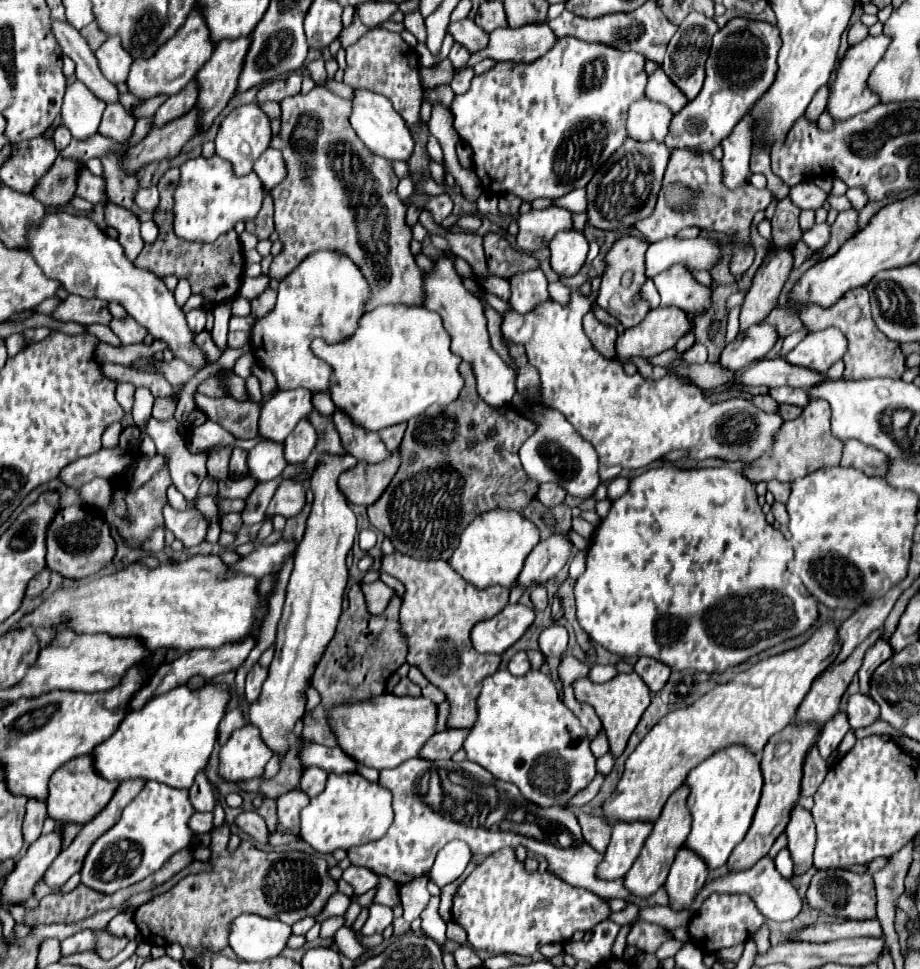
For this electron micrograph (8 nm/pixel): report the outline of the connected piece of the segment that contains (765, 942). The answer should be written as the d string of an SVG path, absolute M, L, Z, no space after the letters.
M762 925L756 933L756 937L752 937L756 941L756 947L758 947L758 953L766 953L770 949L770 939L768 939L770 931L768 931L768 925Z

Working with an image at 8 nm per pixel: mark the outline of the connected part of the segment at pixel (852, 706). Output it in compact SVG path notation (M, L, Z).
M856 693L856 695L850 695L850 699L848 699L846 715L848 715L850 727L858 729L858 727L872 725L878 719L880 709L870 697L866 697L862 693Z

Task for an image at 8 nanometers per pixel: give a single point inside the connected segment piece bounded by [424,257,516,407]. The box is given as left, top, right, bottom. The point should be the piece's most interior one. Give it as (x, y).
(463, 315)

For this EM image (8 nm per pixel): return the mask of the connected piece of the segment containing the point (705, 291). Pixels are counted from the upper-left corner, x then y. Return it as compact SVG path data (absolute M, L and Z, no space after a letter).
M672 265L672 269L658 273L652 281L662 297L660 305L676 305L684 309L690 319L696 317L698 309L710 305L710 289L696 283L686 269L680 269L680 265Z

